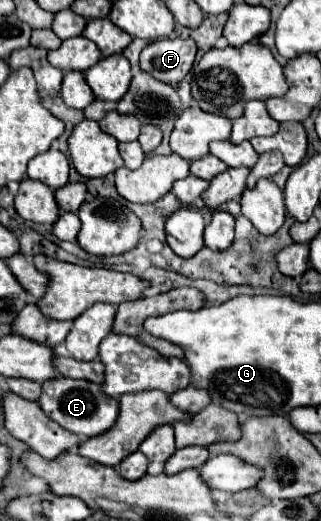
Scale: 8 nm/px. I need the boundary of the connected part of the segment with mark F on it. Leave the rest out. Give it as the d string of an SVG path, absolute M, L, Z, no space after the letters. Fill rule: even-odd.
M159 39L141 51L141 69L159 81L177 85L193 67L197 45L193 39Z

